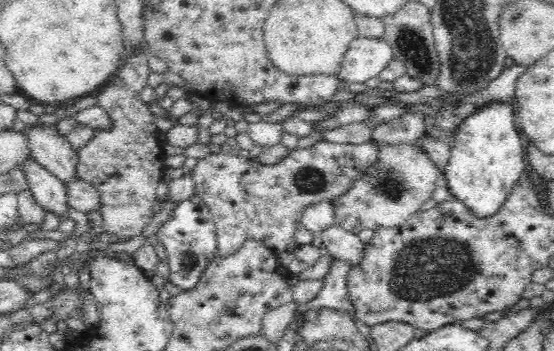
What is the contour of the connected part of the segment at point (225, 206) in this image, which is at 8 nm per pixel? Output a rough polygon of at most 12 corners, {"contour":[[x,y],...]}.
{"contour":[[317,142],[265,166],[199,158],[216,256],[296,242],[303,210],[345,194],[378,146]]}

